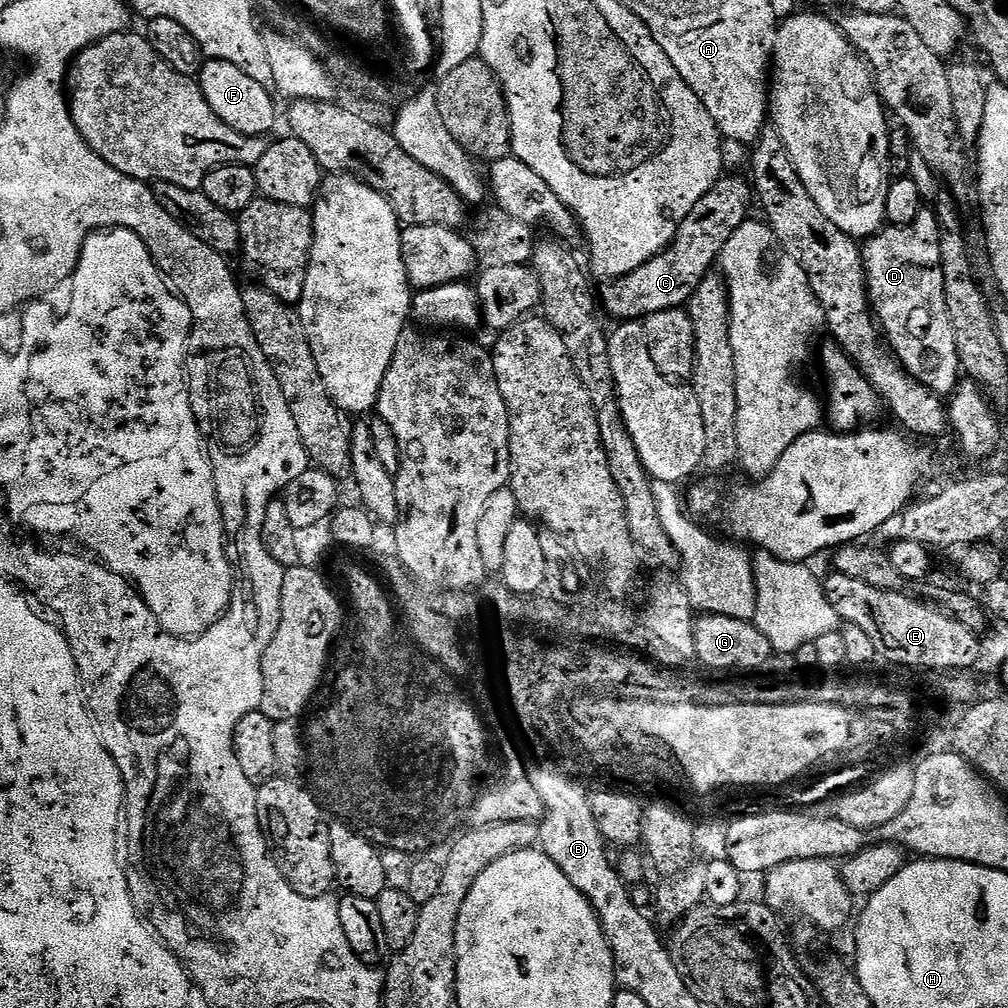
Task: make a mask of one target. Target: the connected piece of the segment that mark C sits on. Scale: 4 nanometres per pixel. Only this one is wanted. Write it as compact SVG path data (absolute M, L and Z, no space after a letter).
M721 175L716 185L698 198L694 210L686 214L678 226L676 237L663 252L621 280L605 283L601 292L599 289L598 300L603 311L608 311L616 322L643 322L662 310L684 308L704 277L713 271L734 230L744 227L745 220L750 216L748 207L751 204L753 207L754 189L745 177L743 180L740 176Z

